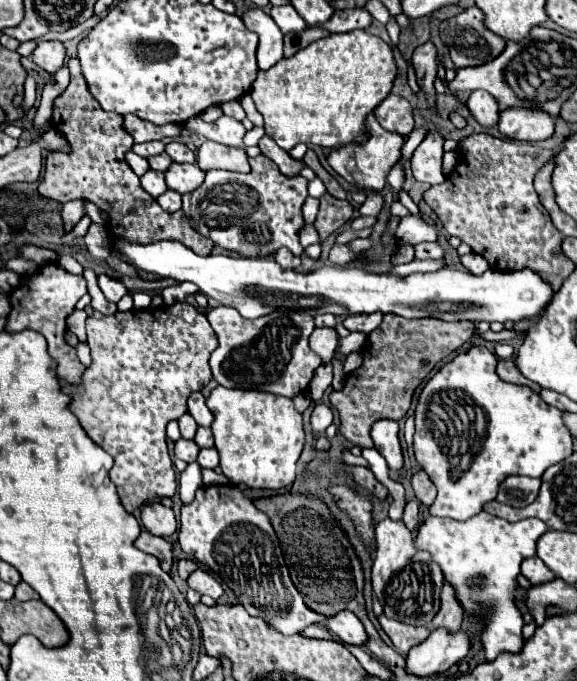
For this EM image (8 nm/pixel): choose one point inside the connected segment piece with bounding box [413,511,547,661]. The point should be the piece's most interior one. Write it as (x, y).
(480, 558)

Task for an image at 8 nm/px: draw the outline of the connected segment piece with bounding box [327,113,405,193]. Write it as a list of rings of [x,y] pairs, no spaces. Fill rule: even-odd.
[[[373,113],[367,115],[367,139],[363,143],[351,143],[351,145],[341,145],[337,149],[333,149],[327,157],[329,165],[349,183],[349,185],[355,185],[359,187],[361,191],[365,193],[371,193],[371,191],[383,191],[385,183],[387,183],[387,173],[391,171],[391,167],[399,161],[401,157],[401,147],[405,143],[405,139],[399,135],[399,133],[391,133],[391,131],[385,131],[383,127],[379,127],[377,119]]]

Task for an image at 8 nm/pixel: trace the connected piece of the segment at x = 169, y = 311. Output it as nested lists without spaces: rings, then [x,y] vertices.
[[[187,301],[163,309],[117,311],[111,317],[95,311],[87,317],[87,343],[91,347],[91,365],[81,375],[79,385],[63,383],[63,391],[71,395],[71,411],[77,415],[85,433],[115,459],[109,477],[117,485],[125,511],[133,513],[155,499],[173,497],[177,477],[167,449],[165,427],[171,419],[179,419],[187,411],[187,397],[193,391],[201,391],[213,379],[209,355],[217,347],[217,337],[207,317]]]

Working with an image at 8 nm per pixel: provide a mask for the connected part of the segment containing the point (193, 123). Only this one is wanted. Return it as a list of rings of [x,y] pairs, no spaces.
[[[221,115],[215,123],[205,123],[201,117],[191,117],[185,127],[197,135],[203,135],[209,141],[217,141],[229,147],[243,147],[245,127],[237,119]]]

